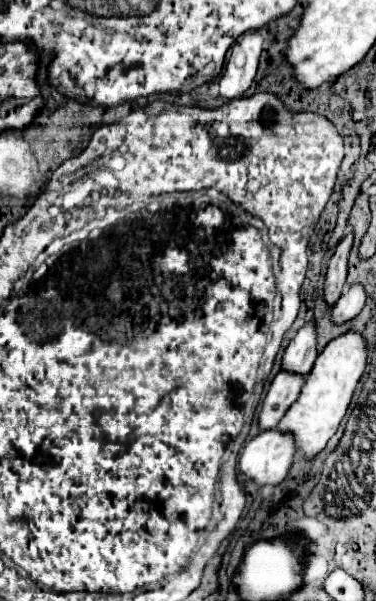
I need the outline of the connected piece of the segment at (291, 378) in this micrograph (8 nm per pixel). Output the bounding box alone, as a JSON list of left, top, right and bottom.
[259,372,305,430]

